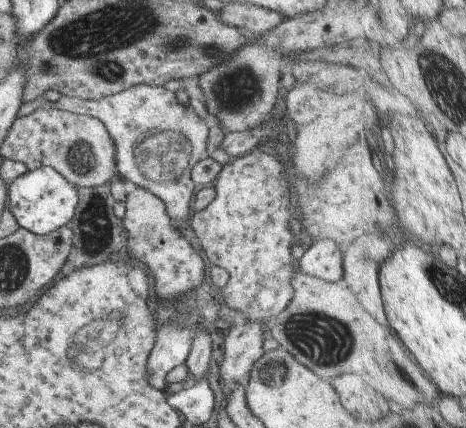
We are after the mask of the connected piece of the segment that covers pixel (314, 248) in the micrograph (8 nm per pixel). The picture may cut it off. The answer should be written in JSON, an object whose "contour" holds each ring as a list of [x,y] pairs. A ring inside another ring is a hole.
{"contour":[[[330,239],[312,243],[295,265],[301,272],[328,283],[338,283],[343,279],[343,252]]]}

